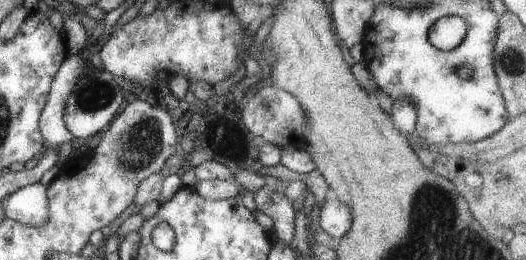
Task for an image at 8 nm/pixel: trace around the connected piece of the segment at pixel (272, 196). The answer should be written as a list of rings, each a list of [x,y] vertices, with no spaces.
[[[277,179],[275,184],[264,184],[254,192],[256,210],[269,216],[273,222],[274,240],[289,243],[293,238],[293,208],[284,196],[284,183]]]

